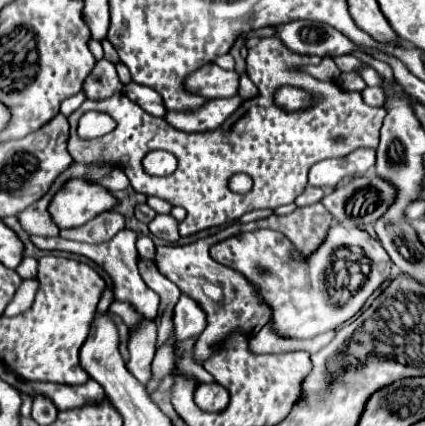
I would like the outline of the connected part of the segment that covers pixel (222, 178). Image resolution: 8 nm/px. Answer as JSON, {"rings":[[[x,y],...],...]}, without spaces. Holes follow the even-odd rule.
{"rings":[[[251,37],[247,39],[247,73],[251,77],[251,81],[257,85],[259,95],[245,101],[217,131],[209,131],[209,133],[181,133],[177,129],[173,129],[169,123],[165,123],[161,117],[153,117],[147,111],[143,111],[137,103],[133,103],[125,93],[117,93],[109,99],[101,99],[101,101],[93,101],[87,99],[75,113],[69,115],[69,125],[71,125],[71,137],[67,143],[69,153],[73,155],[73,159],[77,163],[91,163],[91,161],[115,161],[123,167],[123,171],[127,173],[131,187],[137,193],[163,193],[163,199],[167,199],[173,206],[179,205],[187,211],[186,218],[179,223],[178,229],[181,237],[186,237],[209,229],[209,227],[221,227],[221,225],[229,225],[233,221],[237,221],[243,213],[249,213],[253,209],[275,209],[279,205],[287,205],[293,203],[297,195],[303,193],[305,185],[307,185],[307,173],[311,169],[311,165],[315,165],[317,161],[329,159],[329,157],[345,157],[349,153],[353,153],[359,147],[367,147],[367,149],[377,149],[379,143],[379,129],[381,123],[385,119],[385,109],[375,109],[363,103],[361,93],[359,91],[345,91],[341,89],[337,83],[333,81],[319,81],[307,73],[297,73],[297,63],[311,63],[317,65],[321,63],[321,57],[317,55],[297,55],[293,51],[289,51],[281,41],[277,41],[277,37],[267,37],[267,39],[259,39],[259,37]],[[283,85],[291,85],[297,89],[303,89],[311,95],[311,107],[303,109],[303,111],[285,111],[281,107],[275,105],[275,91]],[[89,109],[95,111],[105,111],[109,113],[115,121],[117,121],[117,129],[109,135],[85,141],[77,135],[77,121],[83,113],[87,113]],[[343,135],[345,141],[343,143],[335,143],[335,137]],[[153,149],[165,149],[169,153],[173,153],[179,161],[179,167],[173,175],[169,177],[151,177],[143,171],[143,157],[147,151]],[[235,173],[245,173],[253,179],[253,189],[245,195],[233,193],[229,191],[227,183]]]}

